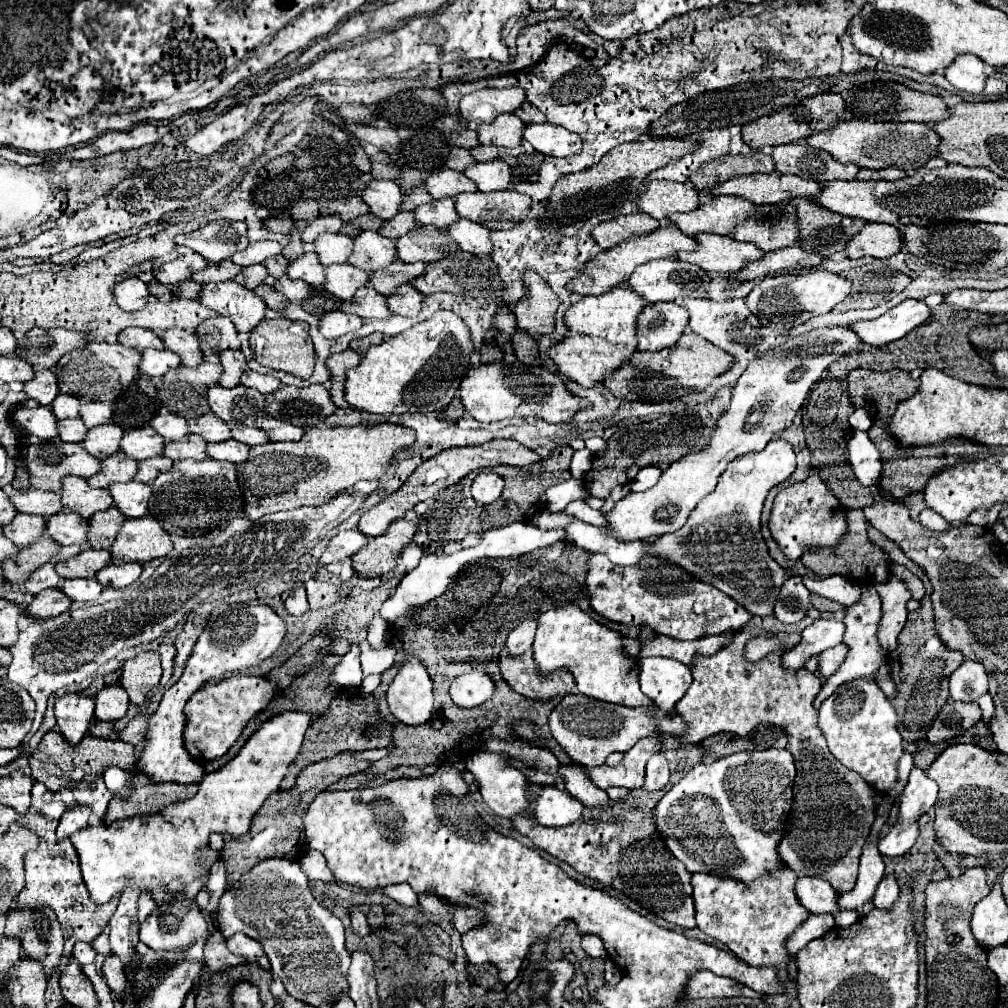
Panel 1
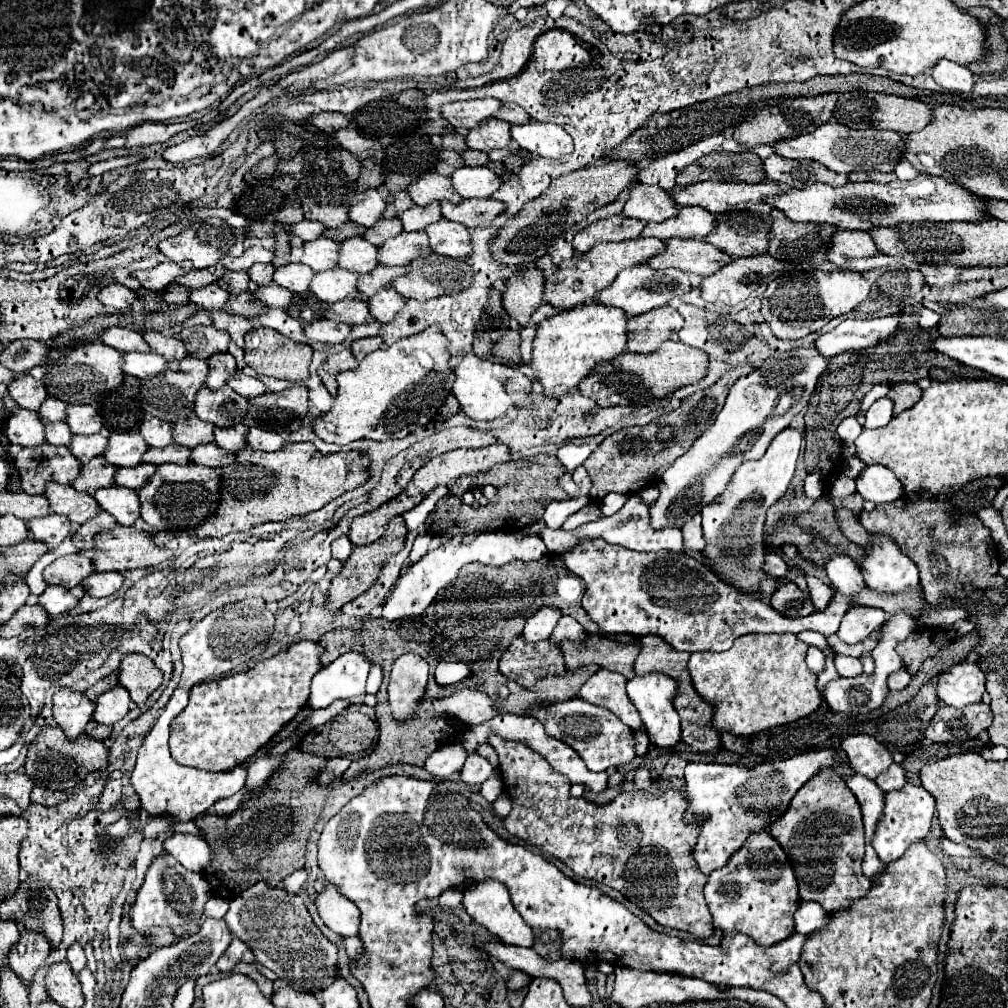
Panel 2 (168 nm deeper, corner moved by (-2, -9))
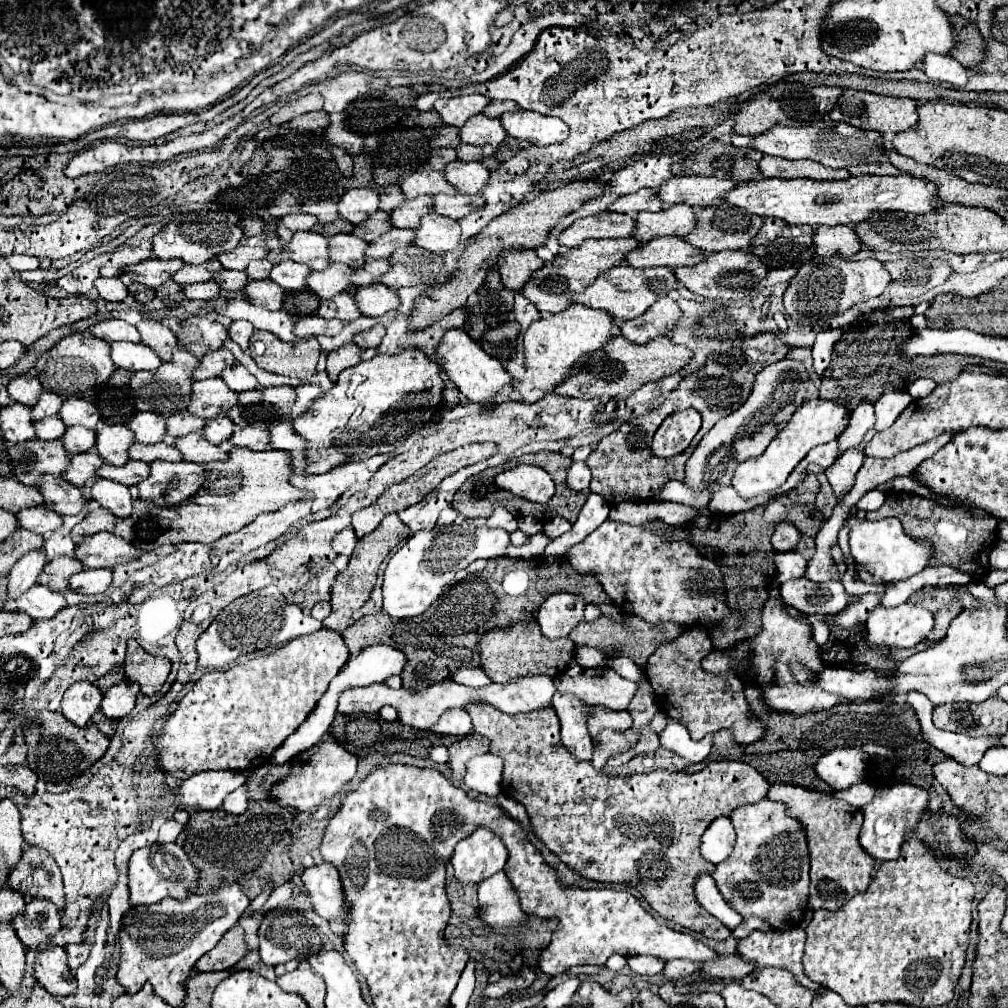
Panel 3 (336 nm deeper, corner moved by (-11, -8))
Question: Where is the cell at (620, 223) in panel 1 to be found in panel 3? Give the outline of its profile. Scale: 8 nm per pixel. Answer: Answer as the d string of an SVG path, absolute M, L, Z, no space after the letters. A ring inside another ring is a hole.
M603 212L591 218L573 222L561 236L559 242L569 248L577 248L589 238L629 238L635 230L635 220L627 214Z

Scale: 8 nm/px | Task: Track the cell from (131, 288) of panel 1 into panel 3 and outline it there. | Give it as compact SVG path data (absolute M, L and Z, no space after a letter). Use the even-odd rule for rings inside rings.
M99 278L95 282L95 288L99 296L109 302L123 302L129 296L127 286L119 278Z

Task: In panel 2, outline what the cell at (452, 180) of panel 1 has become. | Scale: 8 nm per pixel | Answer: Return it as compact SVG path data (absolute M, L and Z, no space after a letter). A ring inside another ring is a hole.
M426 173L416 183L412 183L408 189L410 199L416 205L428 205L432 201L454 201L458 203L462 197L454 191L450 177L442 177L438 173Z

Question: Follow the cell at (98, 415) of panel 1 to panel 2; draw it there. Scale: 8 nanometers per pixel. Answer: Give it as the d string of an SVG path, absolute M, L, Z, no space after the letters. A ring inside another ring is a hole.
M68 405L66 423L72 433L94 435L102 429L102 419L92 405Z

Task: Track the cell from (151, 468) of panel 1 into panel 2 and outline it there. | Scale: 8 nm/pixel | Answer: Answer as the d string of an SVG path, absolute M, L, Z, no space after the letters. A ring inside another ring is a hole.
M140 463L140 467L132 467L132 469L120 469L118 475L114 475L114 485L136 491L148 483L148 479L154 475L154 471L156 471L156 467L150 463Z

